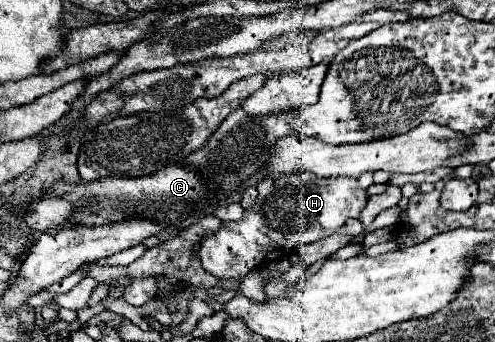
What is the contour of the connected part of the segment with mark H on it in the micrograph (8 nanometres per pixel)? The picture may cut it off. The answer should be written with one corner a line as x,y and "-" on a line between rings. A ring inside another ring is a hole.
309,172
277,180
263,178
257,184
257,192
257,202
243,212
241,220
223,222
217,234
203,240
199,250
201,264
217,278
241,280
253,268
287,258
291,250
333,234
345,220
359,218
367,202
367,194
355,178
321,180

